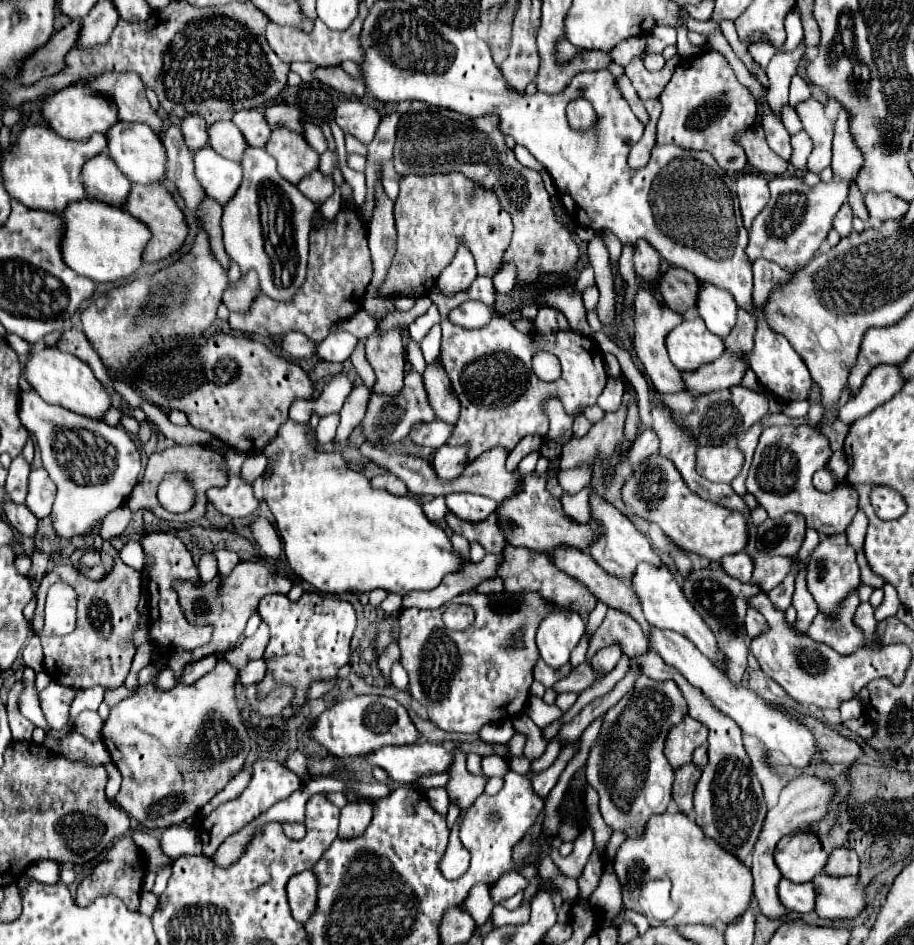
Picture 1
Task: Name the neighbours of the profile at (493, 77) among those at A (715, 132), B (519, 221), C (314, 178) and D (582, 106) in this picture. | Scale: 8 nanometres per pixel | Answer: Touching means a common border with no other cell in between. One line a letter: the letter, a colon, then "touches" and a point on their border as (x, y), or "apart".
A: touches (698, 150)
B: touches (456, 111)
C: apart
D: touches (592, 107)

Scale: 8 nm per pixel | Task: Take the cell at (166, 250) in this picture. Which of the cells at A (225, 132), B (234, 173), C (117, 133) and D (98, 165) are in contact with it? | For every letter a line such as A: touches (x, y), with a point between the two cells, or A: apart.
A: apart
B: apart
C: touches (147, 184)
D: touches (128, 196)

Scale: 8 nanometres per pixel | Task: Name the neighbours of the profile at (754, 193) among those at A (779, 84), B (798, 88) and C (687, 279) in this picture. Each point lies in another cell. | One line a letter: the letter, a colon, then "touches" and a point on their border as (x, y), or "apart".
A: apart
B: apart
C: apart

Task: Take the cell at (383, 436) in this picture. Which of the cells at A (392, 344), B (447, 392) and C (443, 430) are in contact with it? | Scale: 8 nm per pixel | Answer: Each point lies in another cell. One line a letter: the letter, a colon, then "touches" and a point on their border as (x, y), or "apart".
A: touches (390, 394)
B: touches (427, 398)
C: touches (416, 423)

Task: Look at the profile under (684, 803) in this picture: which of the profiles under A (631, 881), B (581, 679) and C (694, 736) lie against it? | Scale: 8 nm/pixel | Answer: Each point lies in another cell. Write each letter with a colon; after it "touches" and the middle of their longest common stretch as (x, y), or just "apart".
A: touches (685, 813)
B: apart
C: touches (682, 765)

